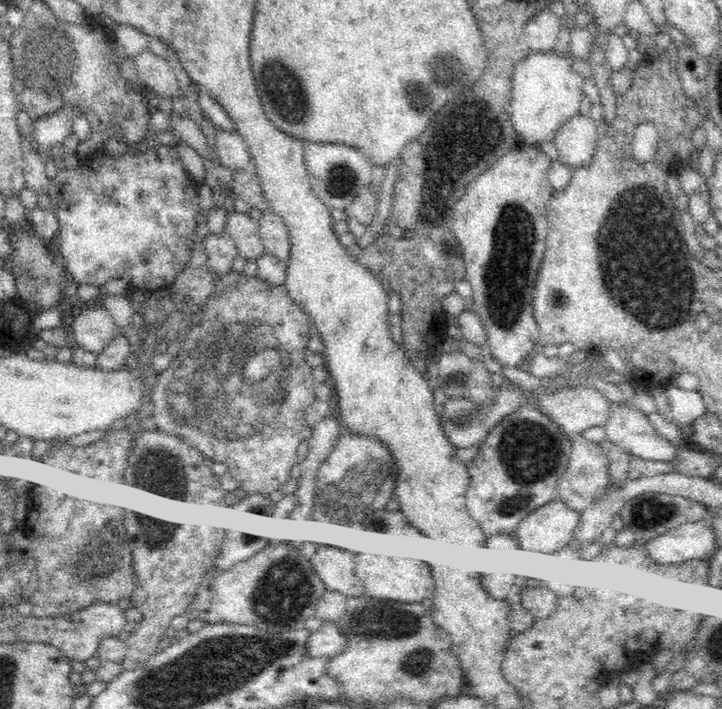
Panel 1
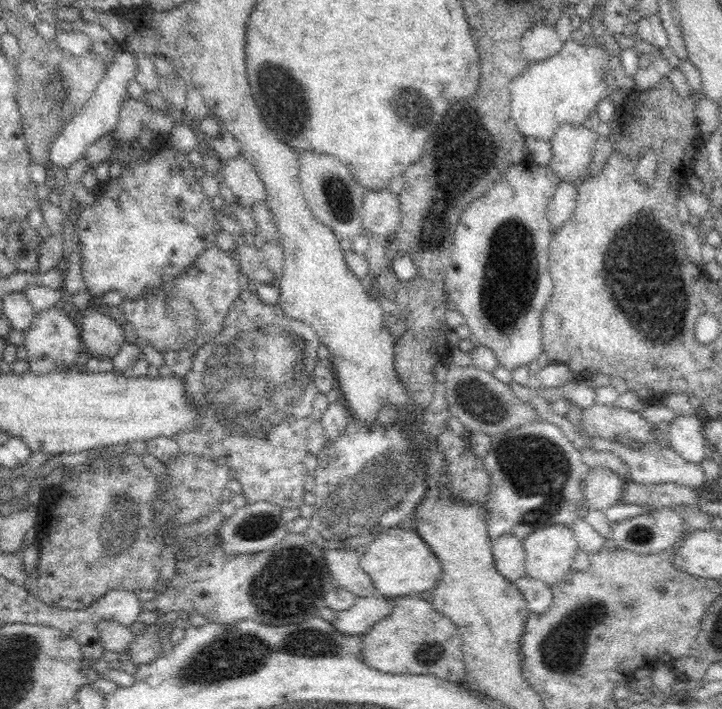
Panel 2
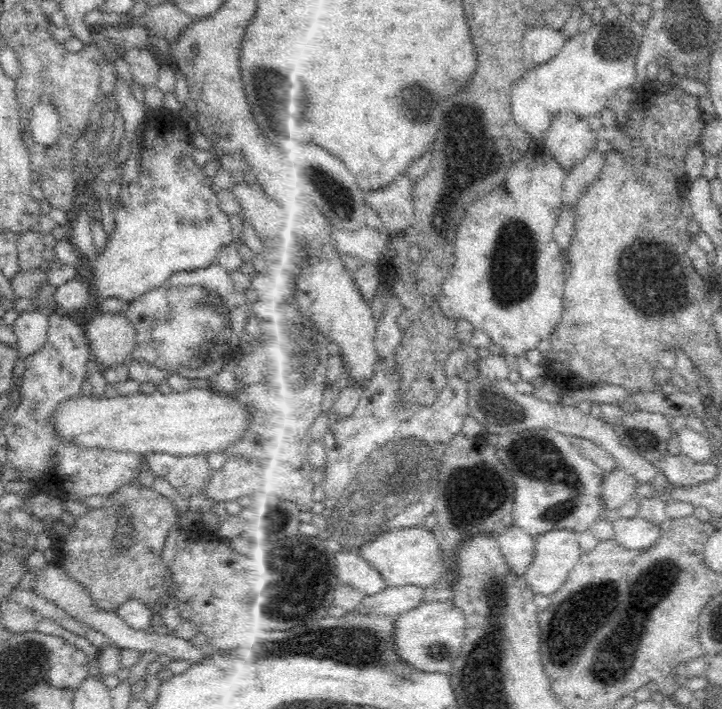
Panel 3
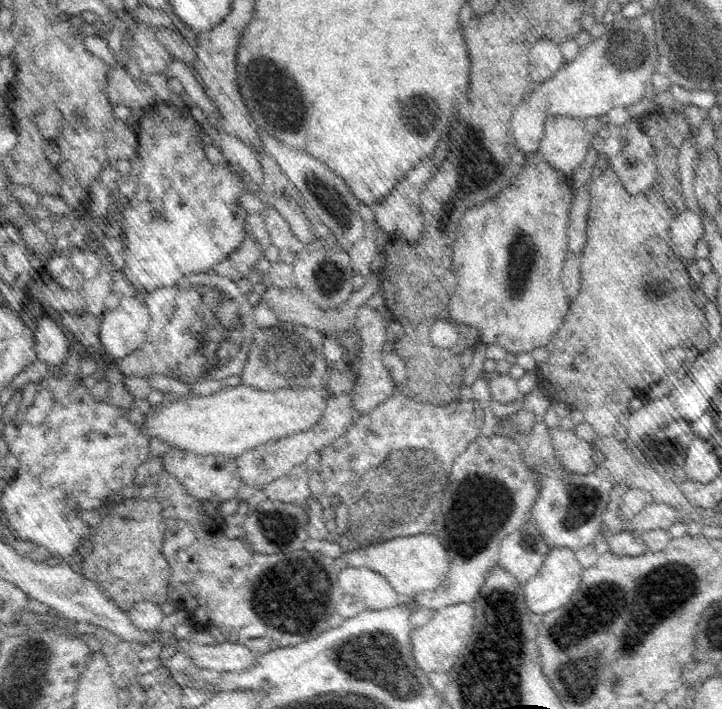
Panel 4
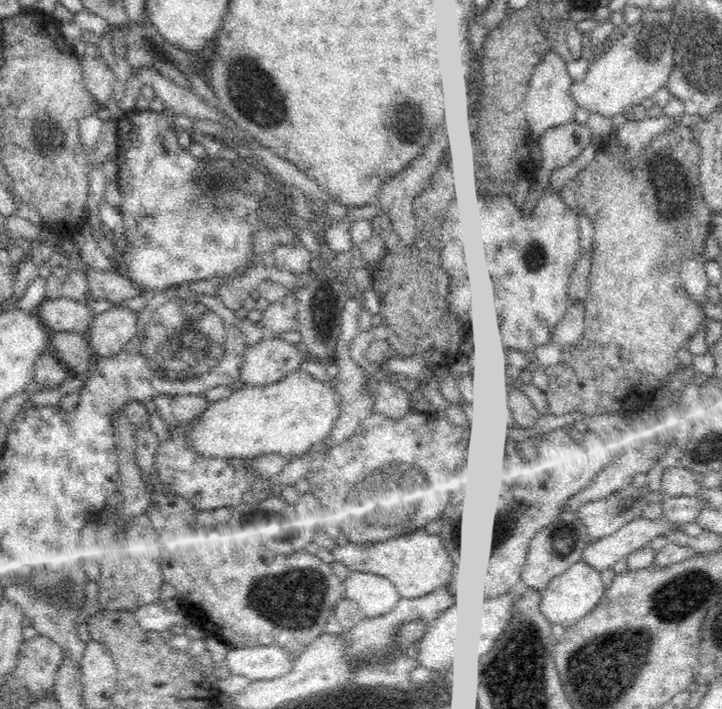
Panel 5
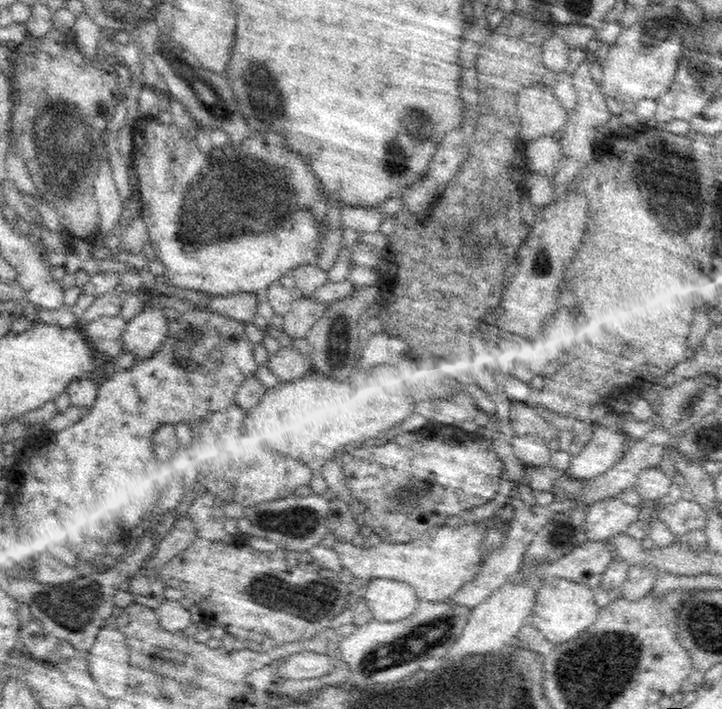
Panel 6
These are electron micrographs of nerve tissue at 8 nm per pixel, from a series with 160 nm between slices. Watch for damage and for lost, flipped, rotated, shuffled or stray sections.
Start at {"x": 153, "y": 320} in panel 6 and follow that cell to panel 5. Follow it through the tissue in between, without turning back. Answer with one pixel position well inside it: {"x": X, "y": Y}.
{"x": 112, "y": 331}

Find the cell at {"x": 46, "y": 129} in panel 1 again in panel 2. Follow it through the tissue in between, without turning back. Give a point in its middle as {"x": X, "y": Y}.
{"x": 99, "y": 117}

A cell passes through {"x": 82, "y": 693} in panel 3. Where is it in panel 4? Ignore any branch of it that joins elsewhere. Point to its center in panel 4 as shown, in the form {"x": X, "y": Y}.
{"x": 96, "y": 700}

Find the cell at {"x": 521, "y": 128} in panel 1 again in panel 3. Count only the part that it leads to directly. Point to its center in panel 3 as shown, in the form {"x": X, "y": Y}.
{"x": 581, "y": 80}

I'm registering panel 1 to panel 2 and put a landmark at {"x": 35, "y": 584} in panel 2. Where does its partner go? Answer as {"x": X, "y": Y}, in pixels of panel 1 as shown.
{"x": 32, "y": 601}

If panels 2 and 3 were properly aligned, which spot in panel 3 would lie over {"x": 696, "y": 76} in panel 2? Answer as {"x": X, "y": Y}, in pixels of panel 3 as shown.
{"x": 697, "y": 70}

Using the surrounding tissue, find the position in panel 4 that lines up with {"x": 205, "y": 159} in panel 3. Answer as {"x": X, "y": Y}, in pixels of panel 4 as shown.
{"x": 206, "y": 153}

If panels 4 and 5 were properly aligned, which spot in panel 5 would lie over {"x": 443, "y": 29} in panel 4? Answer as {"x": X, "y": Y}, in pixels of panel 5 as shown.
{"x": 427, "y": 31}

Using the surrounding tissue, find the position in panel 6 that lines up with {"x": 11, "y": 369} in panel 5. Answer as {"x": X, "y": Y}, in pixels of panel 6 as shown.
{"x": 28, "y": 370}

